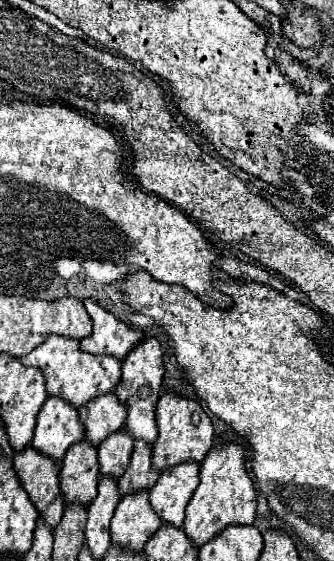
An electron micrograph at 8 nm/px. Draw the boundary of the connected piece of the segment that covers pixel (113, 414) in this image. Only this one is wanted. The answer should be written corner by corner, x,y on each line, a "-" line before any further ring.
108,392
108,396
96,396
96,400
88,400
88,404
78,410
78,414
86,426
86,440
98,446
108,434
124,426
128,410
124,404
120,404
114,392

